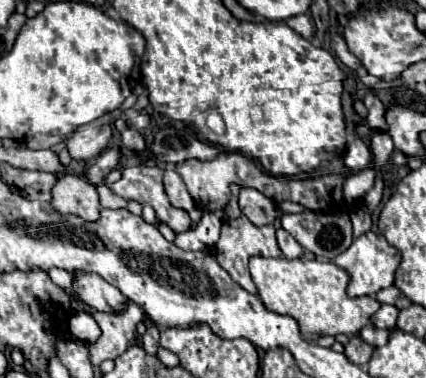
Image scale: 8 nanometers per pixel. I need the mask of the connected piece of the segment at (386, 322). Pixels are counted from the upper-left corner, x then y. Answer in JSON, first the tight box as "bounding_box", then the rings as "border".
{"bounding_box":[371,304,399,328],"border":[[[381,304],[381,308],[377,310],[377,314],[371,318],[371,322],[377,328],[393,328],[395,322],[397,322],[397,316],[399,316],[397,308],[393,308],[389,304]]]}

